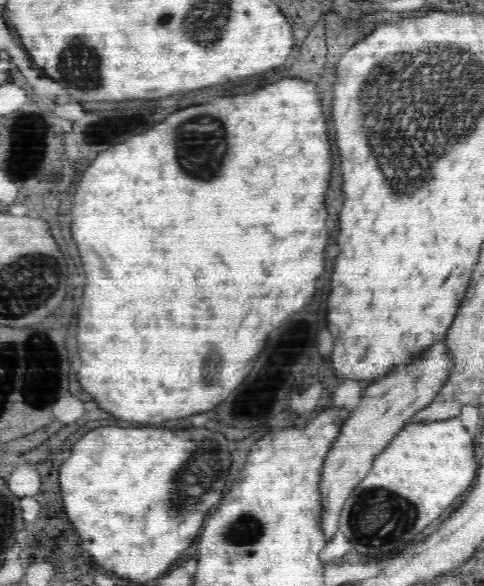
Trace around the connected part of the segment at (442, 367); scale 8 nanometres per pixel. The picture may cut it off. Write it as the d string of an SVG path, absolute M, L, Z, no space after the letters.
M434 344L422 354L420 360L412 364L400 364L388 378L366 388L360 406L350 414L346 426L341 426L342 434L334 441L334 450L329 450L325 458L322 474L322 494L326 494L326 540L338 532L339 515L351 491L370 472L376 458L390 441L404 428L404 424L428 406L440 392L446 378L451 376L452 354L446 356L444 344Z

